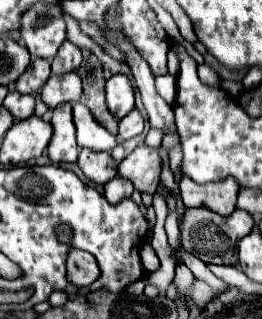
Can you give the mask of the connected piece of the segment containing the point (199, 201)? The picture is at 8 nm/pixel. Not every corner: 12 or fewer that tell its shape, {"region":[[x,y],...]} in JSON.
{"region":[[180,179],[186,207],[206,207],[222,217],[236,209],[238,183],[198,185]]}

